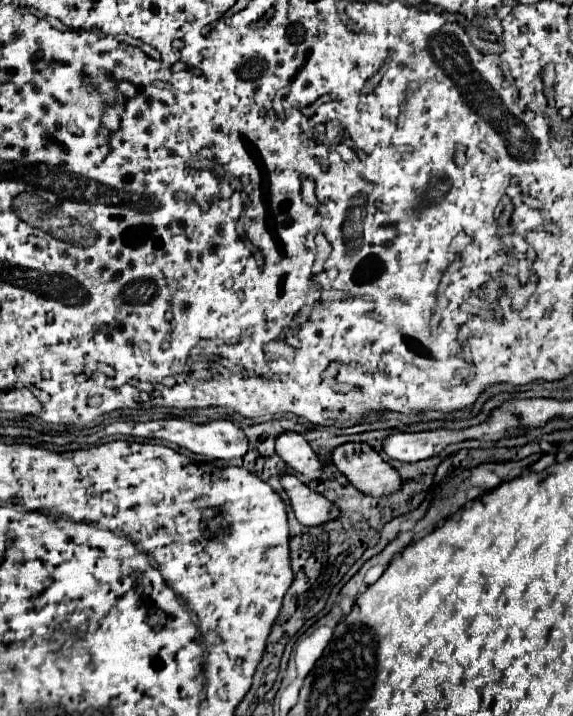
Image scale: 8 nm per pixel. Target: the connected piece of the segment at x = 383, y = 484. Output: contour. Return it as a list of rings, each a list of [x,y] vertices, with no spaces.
[[[346,442],[330,452],[334,466],[364,494],[386,496],[400,488],[398,472],[368,444]]]

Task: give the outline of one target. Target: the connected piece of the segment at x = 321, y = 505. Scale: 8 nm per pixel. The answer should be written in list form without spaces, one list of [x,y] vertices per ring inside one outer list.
[[[284,472],[278,480],[282,488],[286,490],[290,498],[290,506],[300,524],[320,526],[326,520],[334,520],[338,516],[338,508],[332,502],[328,502],[324,496],[320,496],[318,492],[310,490],[306,484],[302,484],[296,478],[296,474]]]

